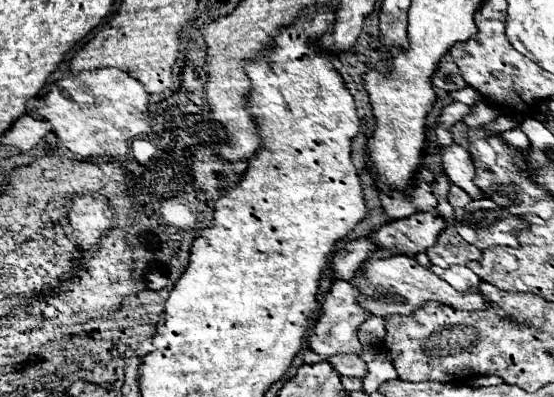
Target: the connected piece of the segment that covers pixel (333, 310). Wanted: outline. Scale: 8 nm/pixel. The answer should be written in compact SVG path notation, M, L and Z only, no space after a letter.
M334 281L332 283L330 293L326 295L326 299L322 303L322 309L320 309L320 315L316 321L316 323L328 323L328 329L314 327L314 329L310 329L307 337L310 349L320 357L327 359L337 354L361 354L364 351L356 333L358 333L360 323L364 323L370 317L370 313L354 301L356 295L358 295L358 289L352 285L352 281Z

